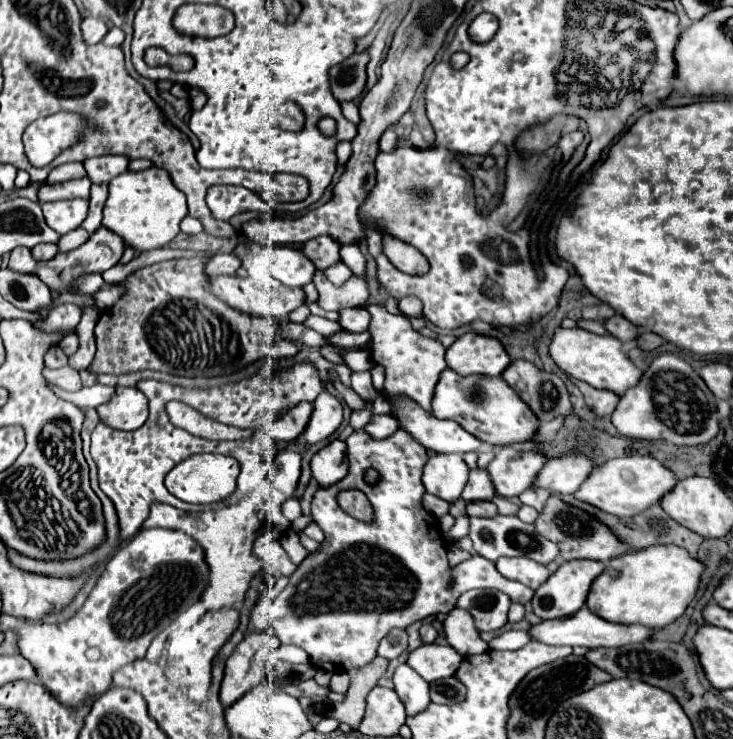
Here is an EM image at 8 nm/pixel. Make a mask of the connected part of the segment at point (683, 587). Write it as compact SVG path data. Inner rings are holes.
M656 545L644 551L624 553L608 561L606 569L594 579L586 605L594 615L610 623L662 629L674 623L694 599L702 569L704 565L682 547Z

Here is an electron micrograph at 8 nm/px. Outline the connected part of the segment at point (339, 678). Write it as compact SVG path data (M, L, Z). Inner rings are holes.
M334 673L332 675L332 683L330 683L330 689L334 691L334 693L346 693L348 691L348 685L350 685L350 681L348 681L348 673Z

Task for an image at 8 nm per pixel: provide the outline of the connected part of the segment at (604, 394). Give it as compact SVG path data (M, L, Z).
M576 381L578 389L582 391L584 395L584 401L586 405L598 415L598 417L606 417L606 415L612 415L612 411L616 409L616 403L618 403L618 397L612 395L610 391L604 391L604 389L594 389L586 383L580 383Z

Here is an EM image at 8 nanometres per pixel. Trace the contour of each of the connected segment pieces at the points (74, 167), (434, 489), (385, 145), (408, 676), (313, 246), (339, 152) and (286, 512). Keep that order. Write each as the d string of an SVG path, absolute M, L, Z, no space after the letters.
M66 163L66 165L58 165L56 169L50 171L50 183L70 181L70 179L78 179L84 175L86 175L86 171L84 171L82 163Z
M434 455L424 465L422 483L426 493L454 503L462 495L468 473L470 469L460 455Z
M392 127L384 131L384 135L382 135L382 139L380 139L380 149L386 151L386 153L398 149L398 135L396 135L396 131L394 131Z
M400 665L394 673L394 689L400 697L400 701L406 707L406 715L418 715L424 711L424 707L430 705L430 695L428 695L428 683L412 671L408 665Z
M314 237L310 241L306 241L304 245L298 247L304 255L308 255L308 259L314 263L314 267L318 271L326 271L328 267L332 267L334 263L340 261L340 247L338 243L334 243L330 237Z
M341 141L337 144L336 155L338 163L345 165L352 154L352 146L349 141Z
M288 499L282 503L282 515L288 519L288 521L294 521L296 517L300 517L300 505L298 505L298 499Z

